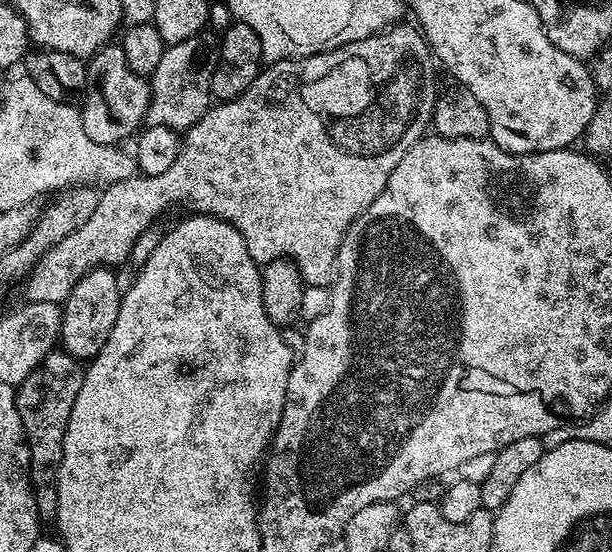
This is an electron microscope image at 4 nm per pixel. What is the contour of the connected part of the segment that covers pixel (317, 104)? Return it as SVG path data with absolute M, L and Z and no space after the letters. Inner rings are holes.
M413 23L403 24L390 24L380 32L323 53L266 64L251 87L244 89L233 101L214 104L195 124L184 130L179 155L163 175L141 175L136 179L106 184L100 190L91 219L55 243L55 247L51 247L29 272L23 282L24 300L65 302L85 273L98 267L117 267L132 251L133 244L172 205L186 205L194 214L218 217L234 225L243 235L247 251L258 266L264 267L283 257L296 265L306 286L332 285L337 249L349 226L360 218L363 211L359 205L369 204L385 190L387 179L399 159L403 159L409 148L426 136L433 119L439 92L437 77L433 74L435 58L420 28ZM313 120L325 125L331 144L344 141L341 149L349 157L307 157L306 151L301 149L297 153L297 165L317 181L310 185L301 181L284 185L289 173L285 166L289 121L293 124L294 139L309 141L313 137Z

